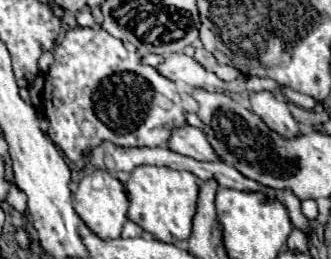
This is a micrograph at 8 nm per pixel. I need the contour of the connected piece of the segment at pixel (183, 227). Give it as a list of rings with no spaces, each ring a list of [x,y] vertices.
[[[142,165],[130,173],[126,191],[130,197],[128,219],[136,221],[136,225],[140,225],[146,233],[164,243],[176,243],[190,237],[192,217],[196,213],[196,199],[198,199],[196,175],[188,171],[174,171],[168,167]]]

